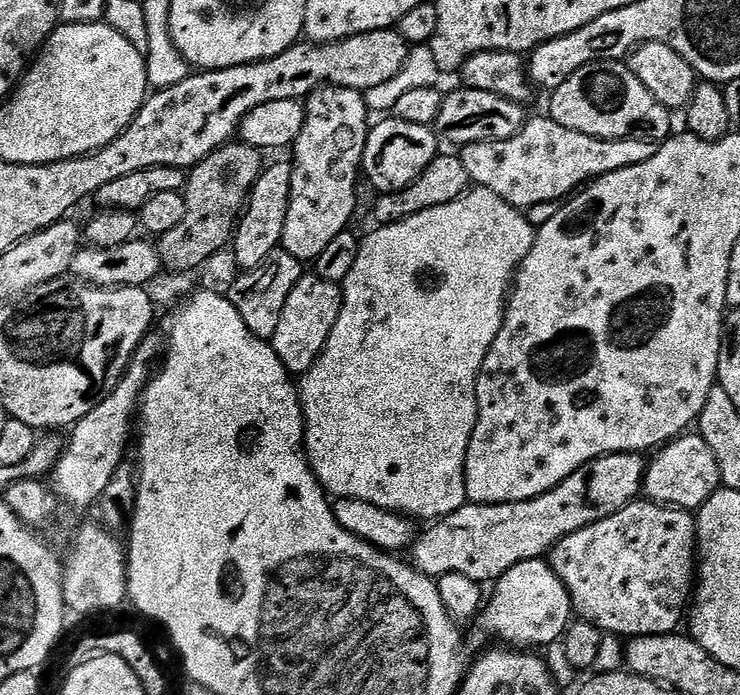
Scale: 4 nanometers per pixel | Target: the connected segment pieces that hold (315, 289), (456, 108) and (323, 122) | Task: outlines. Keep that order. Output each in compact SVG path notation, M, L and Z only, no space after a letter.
M306 274L298 282L298 286L290 290L290 298L286 298L286 306L282 306L282 318L278 318L278 330L274 330L270 341L282 366L289 374L303 374L310 370L310 366L314 366L314 362L326 346L326 338L330 338L330 330L334 330L334 322L338 322L343 297L341 285L326 282L326 278L318 278L315 274Z
M457 87L457 92L448 92L438 110L434 128L441 141L449 140L455 146L505 140L522 131L526 123L525 105L515 100L507 100L498 94L486 94L486 90L470 90Z
M321 86L307 97L304 104L304 125L296 143L290 149L292 181L290 182L290 210L286 210L286 226L282 226L281 245L294 258L314 262L326 245L349 231L352 215L356 212L356 179L361 179L364 147L370 131L370 113L363 92L349 88Z

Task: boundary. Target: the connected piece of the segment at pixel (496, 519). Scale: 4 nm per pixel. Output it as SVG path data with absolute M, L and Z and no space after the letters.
M615 452L609 456L599 456L597 460L586 462L566 482L562 482L554 490L542 494L533 500L523 500L517 504L474 504L465 503L454 514L445 516L443 520L433 523L424 533L415 537L411 545L411 563L424 575L439 578L448 572L466 574L466 578L474 578L481 582L495 582L506 570L518 566L523 560L538 560L547 557L552 547L566 534L574 534L574 530L582 530L602 518L610 518L618 510L632 503L641 495L644 487L644 470L646 460L639 452Z

